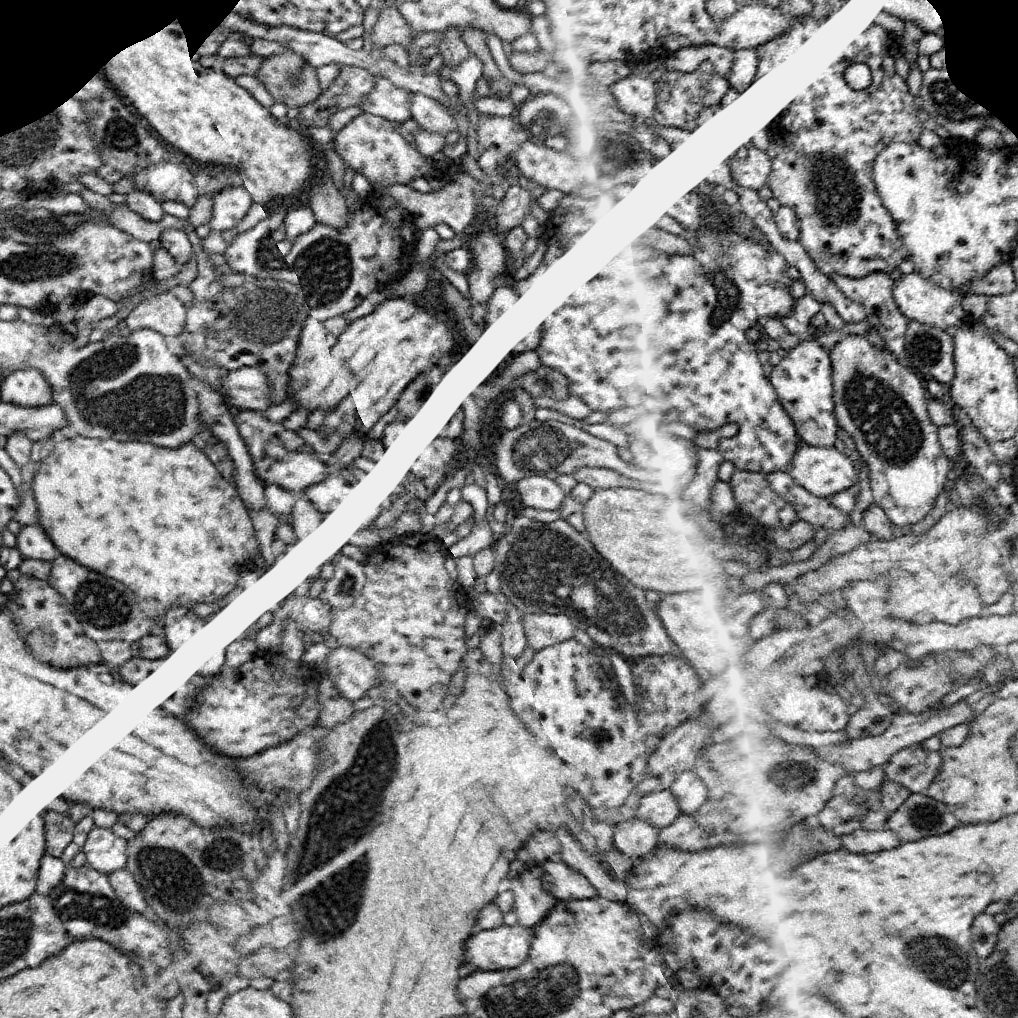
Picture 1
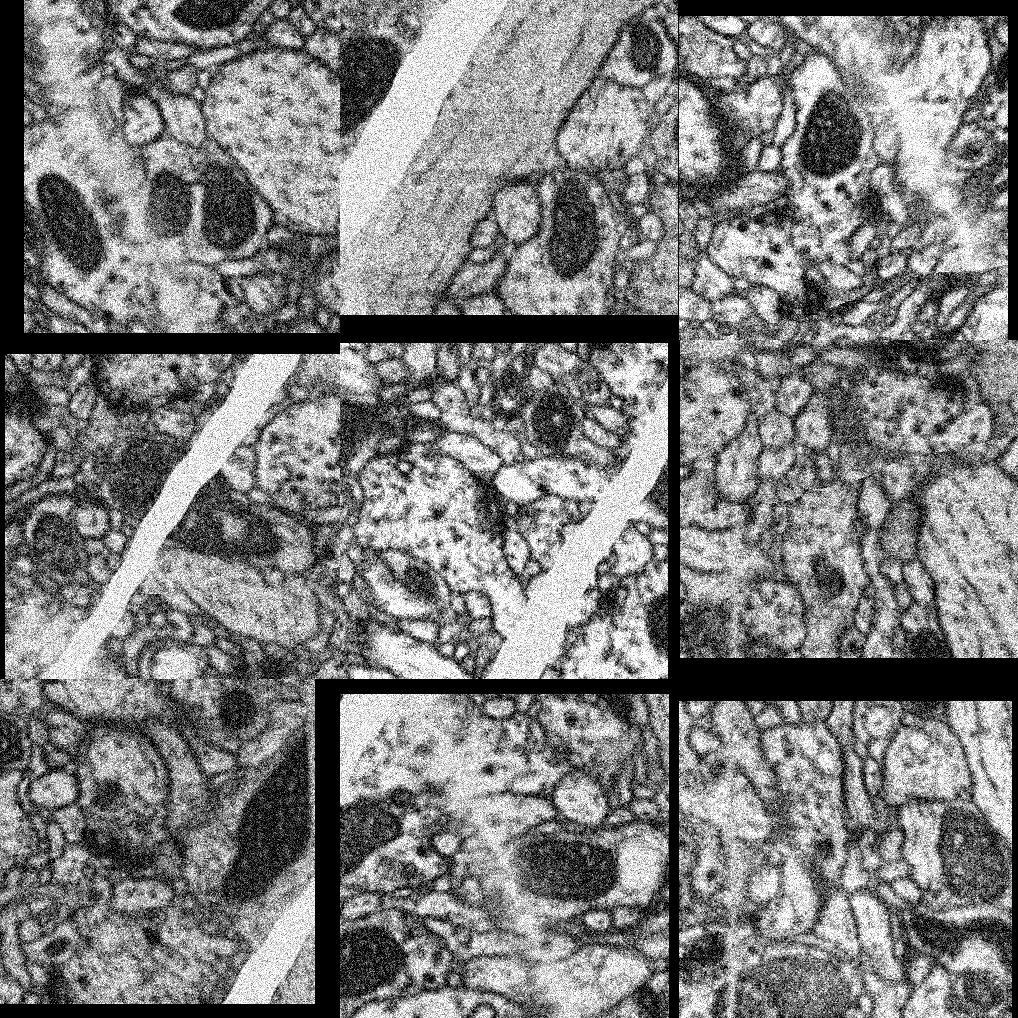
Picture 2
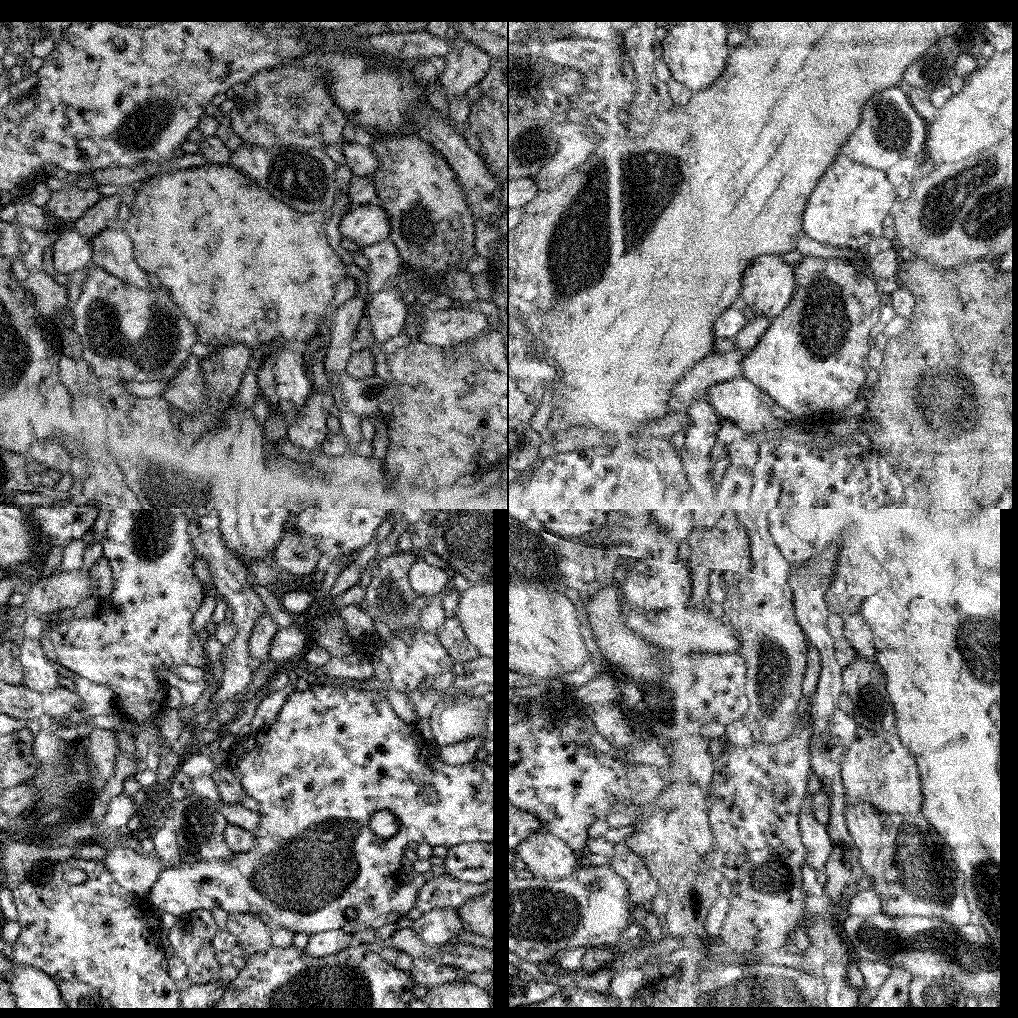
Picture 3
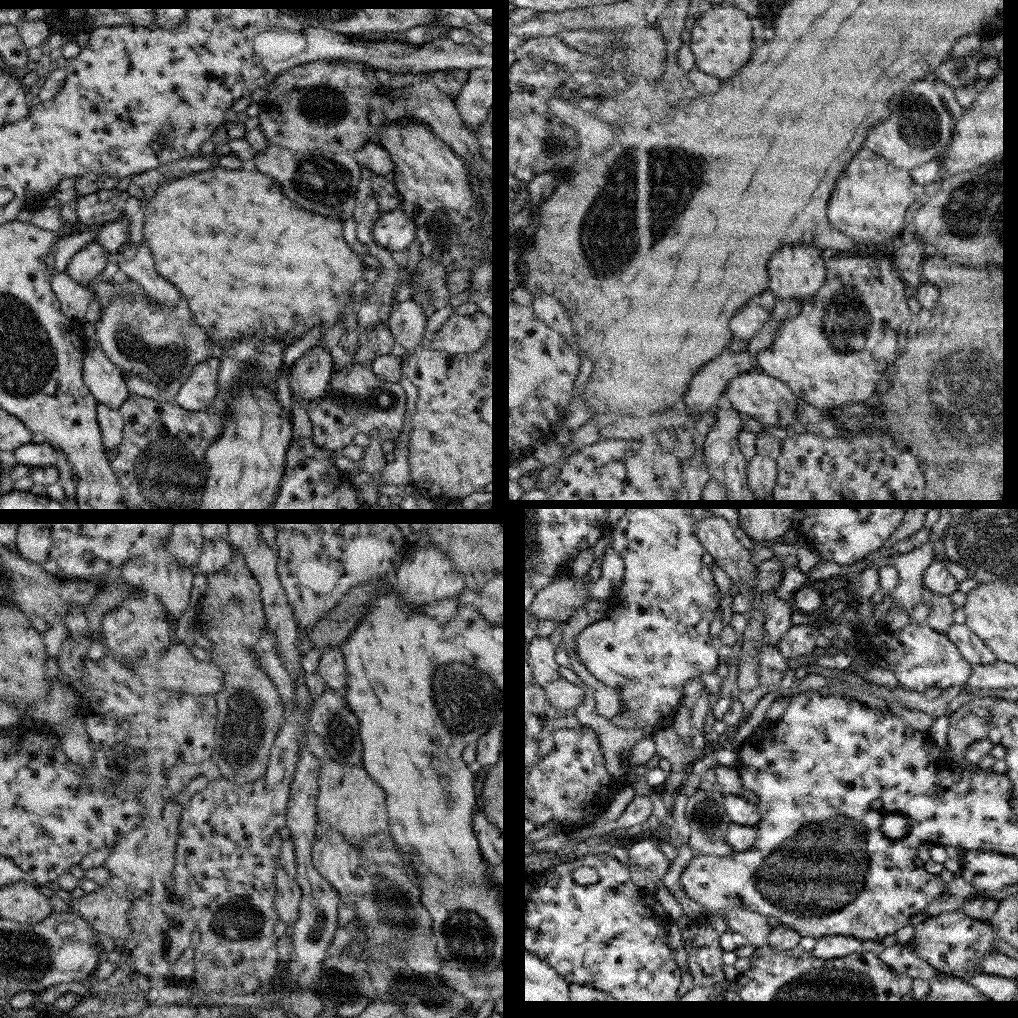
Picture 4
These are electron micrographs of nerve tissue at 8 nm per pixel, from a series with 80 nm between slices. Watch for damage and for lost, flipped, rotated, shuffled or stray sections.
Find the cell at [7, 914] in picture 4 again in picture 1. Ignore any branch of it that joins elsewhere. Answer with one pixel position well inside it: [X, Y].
[824, 472]

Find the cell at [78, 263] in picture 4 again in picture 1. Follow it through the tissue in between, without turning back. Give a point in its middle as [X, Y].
[26, 387]

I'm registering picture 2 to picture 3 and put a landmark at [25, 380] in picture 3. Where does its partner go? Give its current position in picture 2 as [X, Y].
[109, 275]

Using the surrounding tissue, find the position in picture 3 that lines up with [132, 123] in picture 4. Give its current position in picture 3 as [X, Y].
[108, 118]

